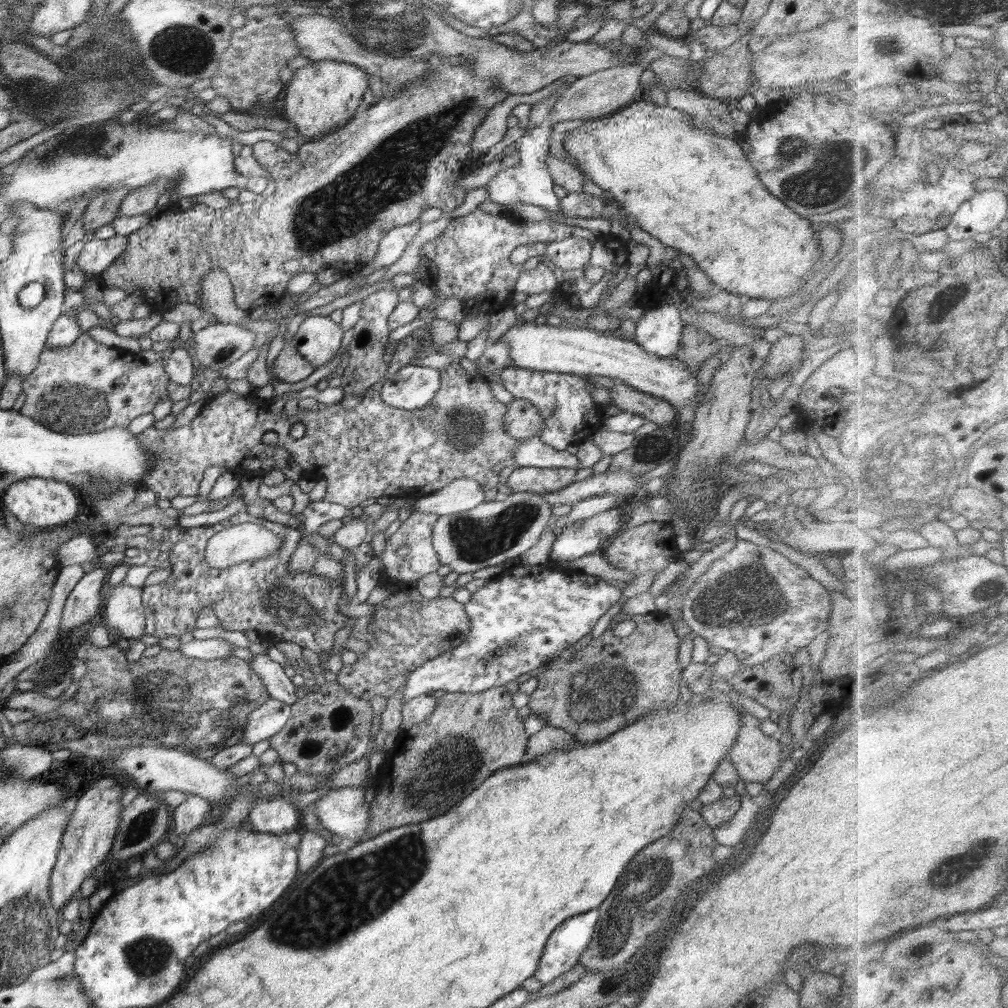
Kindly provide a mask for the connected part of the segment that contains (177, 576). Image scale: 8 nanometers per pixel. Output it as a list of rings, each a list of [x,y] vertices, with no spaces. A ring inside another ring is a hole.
[[[240,511],[230,519],[224,520],[219,524],[208,527],[197,527],[186,529],[182,540],[173,544],[170,552],[171,574],[164,581],[164,584],[158,583],[158,586],[143,587],[142,602],[146,609],[146,625],[144,625],[144,634],[154,636],[159,639],[166,637],[181,637],[196,629],[199,612],[203,608],[210,607],[216,618],[220,621],[222,629],[226,631],[240,631],[242,633],[255,631],[260,638],[265,638],[274,644],[280,642],[293,642],[302,649],[313,650],[319,655],[328,652],[334,646],[334,636],[346,626],[346,622],[352,618],[344,616],[339,610],[342,602],[349,603],[346,599],[343,584],[327,584],[322,577],[315,573],[303,573],[292,575],[288,573],[288,562],[290,556],[298,548],[302,536],[297,528],[284,526],[278,522],[269,522],[262,516],[253,514],[250,511]],[[250,522],[260,525],[276,534],[283,540],[279,551],[272,555],[272,558],[258,560],[255,562],[243,563],[232,566],[228,569],[213,568],[208,565],[204,558],[207,543],[214,534],[222,529],[234,525]]]

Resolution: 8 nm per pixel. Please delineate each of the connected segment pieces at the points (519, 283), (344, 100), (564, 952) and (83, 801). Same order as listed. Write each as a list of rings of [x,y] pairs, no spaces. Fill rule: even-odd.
[[[539,262],[535,268],[523,270],[516,279],[514,292],[523,292],[527,295],[554,292],[560,287],[555,268],[551,264]]]
[[[312,61],[304,68],[292,71],[290,83],[285,84],[283,117],[304,138],[330,134],[334,128],[338,129],[340,126],[344,126],[363,107],[362,96],[369,86],[368,79],[369,76],[362,69],[348,62]]]
[[[598,909],[574,915],[558,926],[547,938],[535,973],[542,985],[572,970],[593,939],[600,918]]]
[[[105,774],[88,788],[80,796],[76,808],[65,826],[50,881],[51,901],[53,907],[58,911],[64,908],[74,896],[78,896],[80,884],[94,874],[96,866],[102,864],[110,856],[121,821],[123,806],[120,799],[126,791],[118,784],[116,777]]]

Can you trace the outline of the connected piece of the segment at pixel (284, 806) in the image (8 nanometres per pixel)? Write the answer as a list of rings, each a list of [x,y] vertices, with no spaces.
[[[264,796],[254,799],[246,824],[260,833],[290,834],[301,828],[302,815],[288,800]]]

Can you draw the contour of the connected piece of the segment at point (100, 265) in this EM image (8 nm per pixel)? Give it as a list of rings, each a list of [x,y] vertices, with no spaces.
[[[118,234],[106,240],[92,239],[85,242],[75,263],[87,273],[100,274],[119,258],[127,244],[127,237]]]

